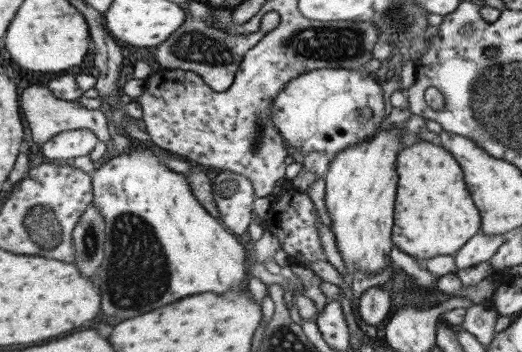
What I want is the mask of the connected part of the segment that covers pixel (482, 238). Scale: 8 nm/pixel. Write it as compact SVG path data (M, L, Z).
M483 233L475 234L471 237L459 251L454 255L455 269L467 269L467 267L475 267L475 265L487 262L497 250L501 241L504 241L505 235L487 235Z

